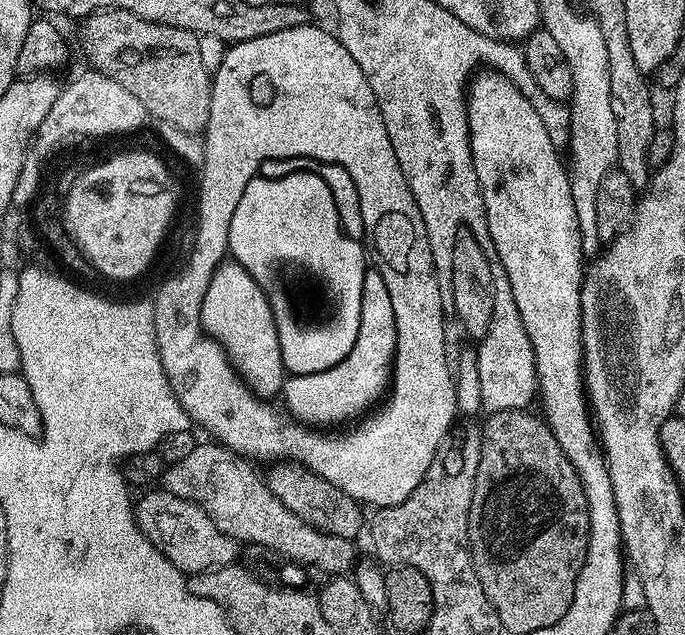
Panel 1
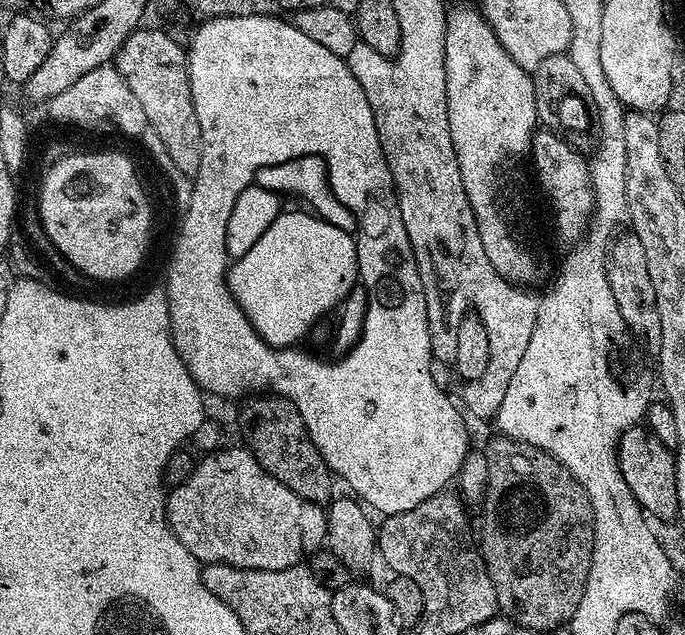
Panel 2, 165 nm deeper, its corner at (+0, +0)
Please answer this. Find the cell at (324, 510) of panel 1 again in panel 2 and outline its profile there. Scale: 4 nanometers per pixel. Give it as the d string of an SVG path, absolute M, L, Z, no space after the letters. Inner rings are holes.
M256 394L245 399L243 404L240 428L244 431L243 443L248 451L256 455L256 461L271 476L278 478L282 486L290 486L294 494L311 504L323 505L333 495L334 472L308 437L306 422L302 422L302 414L298 414L294 402L275 394Z

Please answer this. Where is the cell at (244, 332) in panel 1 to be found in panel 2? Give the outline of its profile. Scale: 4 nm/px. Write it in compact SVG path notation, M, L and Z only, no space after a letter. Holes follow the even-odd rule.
M281 211L266 232L247 250L233 259L226 273L226 287L246 314L250 326L272 348L293 347L331 308L339 309L356 287L360 278L360 263L356 237L351 232L331 225L320 215L306 212Z

